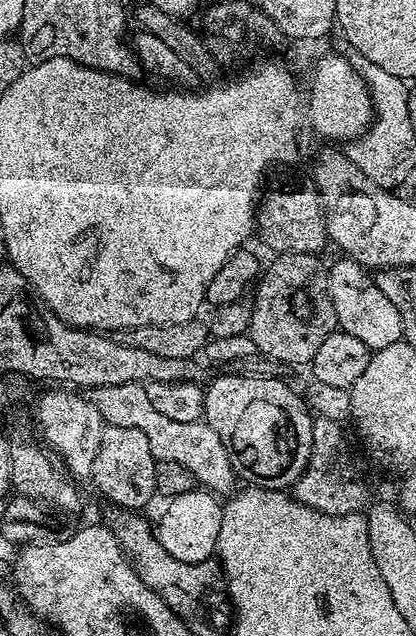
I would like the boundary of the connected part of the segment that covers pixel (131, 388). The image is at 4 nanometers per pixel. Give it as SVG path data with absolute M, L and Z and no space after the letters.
M120 383L112 387L92 389L89 390L88 398L96 407L96 411L100 411L106 425L144 431L155 461L180 463L180 467L188 470L203 490L209 490L215 495L223 495L222 493L226 492L229 494L235 488L233 485L234 481L236 482L236 474L230 465L230 456L226 453L224 443L220 443L220 435L216 435L216 431L212 431L212 427L207 425L205 420L175 423L173 419L167 419L166 416L160 415L160 411L156 411L156 407L152 407L146 386L136 383Z

